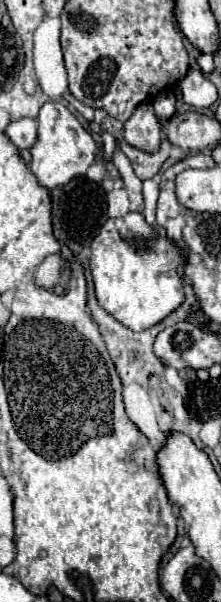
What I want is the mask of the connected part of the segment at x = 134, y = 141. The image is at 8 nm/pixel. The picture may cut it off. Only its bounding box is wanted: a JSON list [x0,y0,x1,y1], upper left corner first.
[124,104,160,152]

